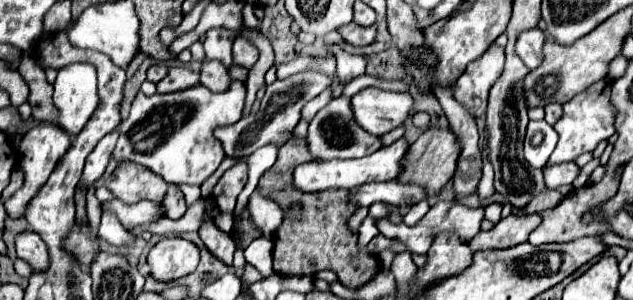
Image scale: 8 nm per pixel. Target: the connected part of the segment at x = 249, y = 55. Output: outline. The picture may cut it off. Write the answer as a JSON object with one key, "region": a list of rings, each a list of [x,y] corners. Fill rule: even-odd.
{"region":[[[237,36],[235,38],[235,44],[233,44],[233,62],[237,64],[237,66],[243,66],[243,68],[253,68],[253,64],[257,62],[257,58],[259,58],[259,52],[257,52],[257,48],[245,38],[245,36]]]}

